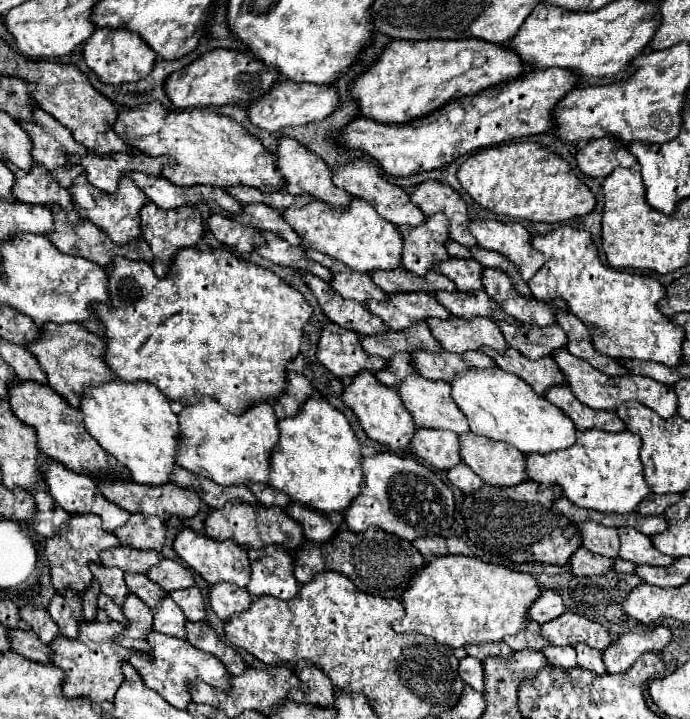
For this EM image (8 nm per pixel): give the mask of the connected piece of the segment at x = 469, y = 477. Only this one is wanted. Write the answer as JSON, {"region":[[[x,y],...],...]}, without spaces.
{"region":[[[463,462],[459,466],[453,466],[451,470],[447,470],[447,478],[449,478],[449,482],[453,486],[457,486],[465,494],[469,494],[469,492],[473,492],[473,490],[483,486],[483,480]]]}

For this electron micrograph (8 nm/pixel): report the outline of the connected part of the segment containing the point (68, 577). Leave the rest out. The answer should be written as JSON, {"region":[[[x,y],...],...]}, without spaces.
{"region":[[[73,514],[69,518],[69,522],[53,538],[47,538],[47,544],[45,544],[45,554],[47,554],[49,570],[51,570],[51,582],[53,582],[55,590],[61,592],[61,594],[67,588],[73,588],[77,592],[87,590],[87,586],[91,584],[89,562],[99,564],[99,552],[109,550],[113,546],[119,546],[117,536],[109,534],[101,528],[101,518],[99,516]]]}

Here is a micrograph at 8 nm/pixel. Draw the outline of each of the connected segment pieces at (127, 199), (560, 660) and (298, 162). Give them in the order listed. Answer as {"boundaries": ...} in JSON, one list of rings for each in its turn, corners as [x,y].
{"boundaries":[[[[81,174],[81,176],[77,176],[73,180],[73,184],[69,186],[69,192],[71,192],[71,198],[73,198],[73,206],[77,206],[77,212],[85,220],[93,222],[101,232],[105,232],[111,242],[115,242],[115,244],[127,244],[133,238],[141,238],[139,210],[147,202],[147,196],[133,184],[131,178],[121,176],[117,194],[105,194],[103,190],[97,190],[95,186],[91,186],[87,182],[87,176]]],[[[547,646],[543,650],[543,654],[547,656],[549,664],[553,664],[553,666],[561,666],[561,668],[577,666],[577,658],[575,658],[575,648],[573,646]]],[[[281,136],[277,140],[275,166],[277,166],[277,172],[285,180],[285,190],[289,194],[311,194],[313,198],[317,198],[321,202],[327,202],[333,208],[345,208],[345,206],[349,206],[351,196],[331,182],[331,170],[329,170],[329,166],[321,158],[317,158],[317,154],[313,154],[309,148],[301,146],[295,138]]]]}

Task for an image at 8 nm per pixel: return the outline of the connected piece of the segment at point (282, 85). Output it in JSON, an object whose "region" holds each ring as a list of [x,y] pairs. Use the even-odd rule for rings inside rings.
{"region":[[[281,80],[273,86],[273,90],[269,94],[265,94],[253,106],[249,106],[249,116],[255,126],[277,132],[285,126],[321,122],[321,120],[325,120],[325,116],[333,114],[333,110],[337,110],[337,106],[341,106],[341,98],[333,86],[319,86],[319,84],[307,84],[307,82],[297,84],[297,82]]]}

